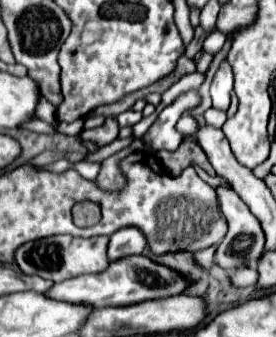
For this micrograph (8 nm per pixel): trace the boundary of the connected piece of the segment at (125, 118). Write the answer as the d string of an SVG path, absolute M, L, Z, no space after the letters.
M128 109L128 111L124 111L124 113L120 113L120 115L116 117L116 121L118 121L120 127L134 125L134 123L138 123L140 119L142 119L142 113L136 113L136 111L132 111L132 109Z

